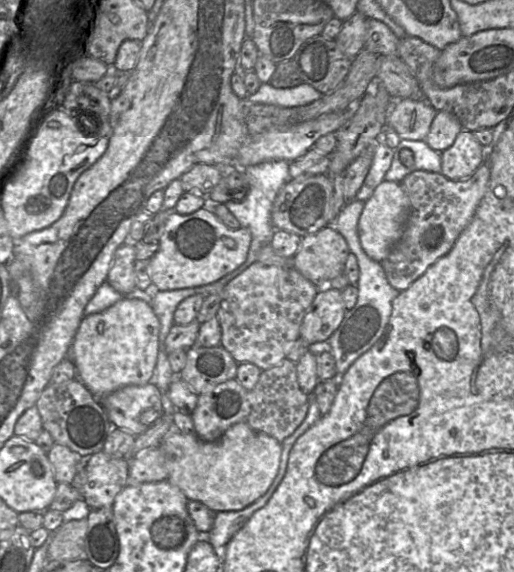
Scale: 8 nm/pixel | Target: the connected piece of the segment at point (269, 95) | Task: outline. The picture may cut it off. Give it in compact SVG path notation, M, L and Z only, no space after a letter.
M304 82L292 88L275 88L270 83L262 83L255 94L248 95L243 101L280 107L300 107L320 99L322 95L311 85Z

